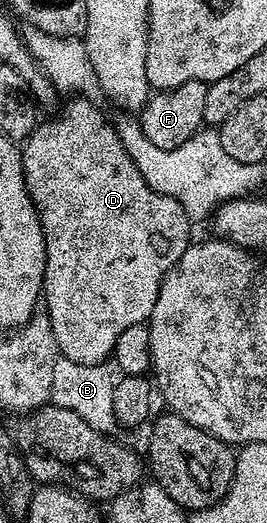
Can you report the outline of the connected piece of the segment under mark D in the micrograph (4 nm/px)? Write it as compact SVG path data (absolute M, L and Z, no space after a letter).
M80 95L74 96L61 109L58 117L53 117L50 121L42 120L29 140L24 142L20 150L21 166L25 172L25 182L27 191L33 200L33 206L37 208L37 214L43 227L45 236L45 284L43 286L43 309L49 315L51 331L55 331L55 343L60 356L73 360L77 364L99 365L108 362L113 355L115 339L126 327L132 325L144 325L149 320L151 311L155 307L155 299L159 299L159 287L169 266L179 263L183 251L191 243L189 228L191 222L189 216L179 207L175 199L167 195L159 195L145 182L143 175L139 175L139 167L131 163L131 155L127 155L127 147L119 139L114 122L108 121L99 110L93 106L92 100Z

